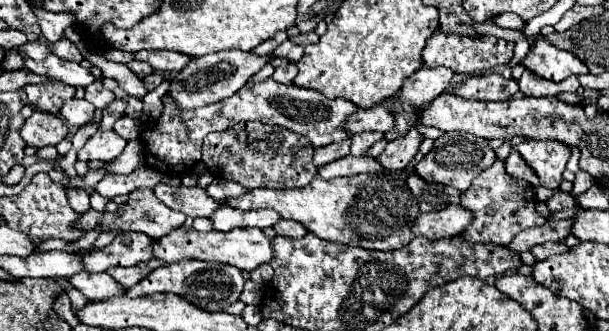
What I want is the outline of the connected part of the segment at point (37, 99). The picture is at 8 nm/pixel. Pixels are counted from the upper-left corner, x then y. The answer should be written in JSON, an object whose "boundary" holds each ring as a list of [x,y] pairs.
{"boundary":[[[43,82],[43,84],[29,84],[23,88],[23,92],[31,106],[43,112],[59,114],[63,102],[73,98],[75,88],[63,82]]]}

